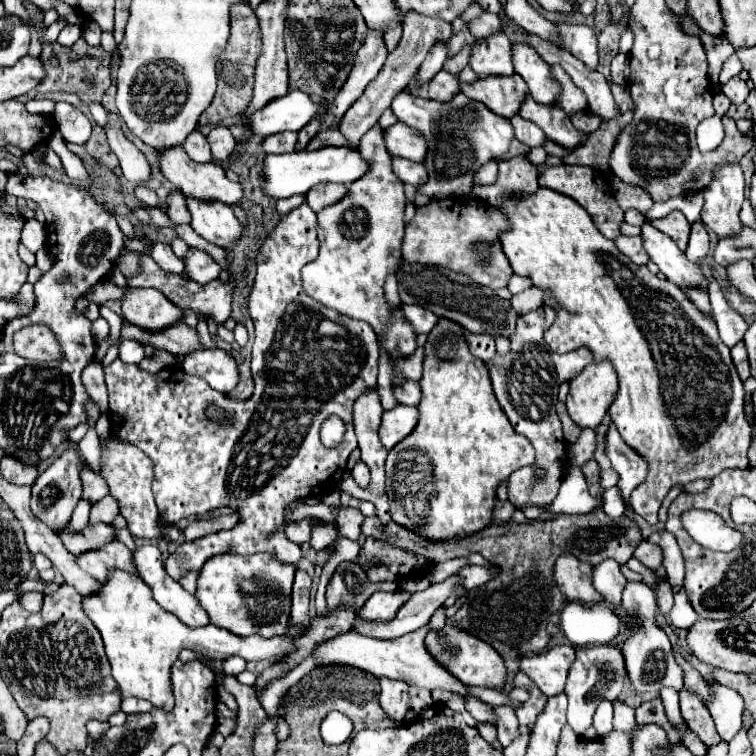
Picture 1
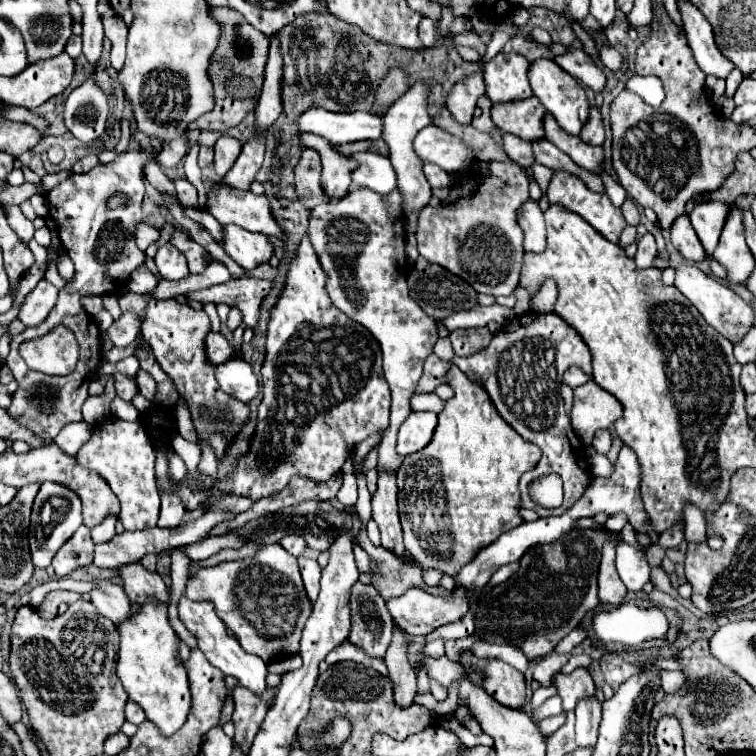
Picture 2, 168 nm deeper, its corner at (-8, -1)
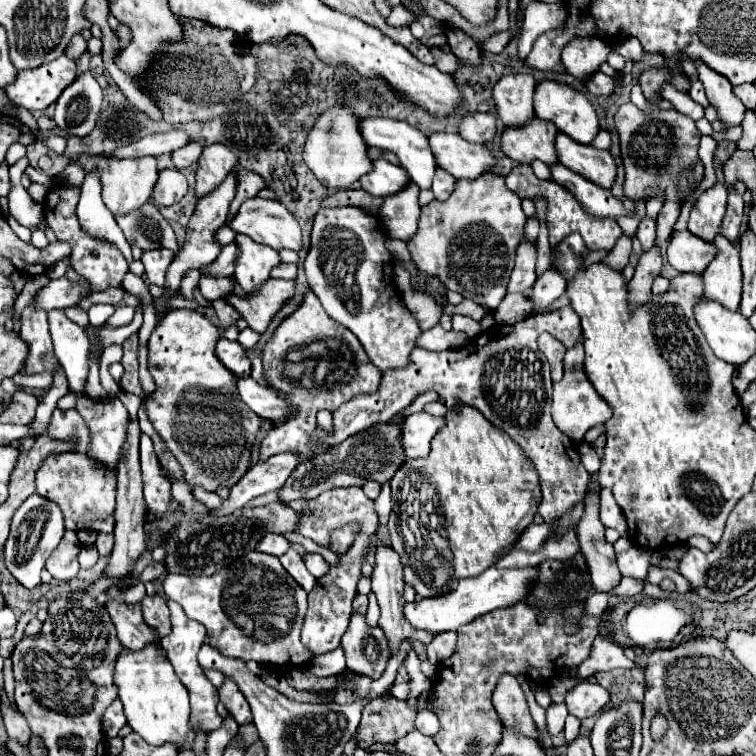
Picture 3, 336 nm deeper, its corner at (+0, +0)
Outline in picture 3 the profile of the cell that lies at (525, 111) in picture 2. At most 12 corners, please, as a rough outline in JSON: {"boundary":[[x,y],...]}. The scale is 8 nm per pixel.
{"boundary":[[532,118],[504,128],[502,152],[518,164],[542,160],[552,166],[558,130]]}

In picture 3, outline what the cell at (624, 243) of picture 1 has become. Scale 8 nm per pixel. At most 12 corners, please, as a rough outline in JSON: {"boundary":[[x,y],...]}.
{"boundary":[[644,218],[638,226],[642,250],[656,240],[656,218]]}

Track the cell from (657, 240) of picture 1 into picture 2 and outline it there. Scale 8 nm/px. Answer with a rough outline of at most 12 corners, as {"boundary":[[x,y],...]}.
{"boundary":[[692,261],[674,285],[732,343],[754,323],[752,307]]}

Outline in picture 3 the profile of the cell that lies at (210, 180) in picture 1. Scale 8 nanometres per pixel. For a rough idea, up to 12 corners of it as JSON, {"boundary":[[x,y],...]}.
{"boundary":[[246,200],[230,228],[274,250],[302,248],[284,204]]}

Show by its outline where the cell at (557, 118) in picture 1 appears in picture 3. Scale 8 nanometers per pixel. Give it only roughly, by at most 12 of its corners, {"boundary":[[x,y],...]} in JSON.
{"boundary":[[560,132],[560,162],[608,190],[616,162],[608,150],[578,144]]}

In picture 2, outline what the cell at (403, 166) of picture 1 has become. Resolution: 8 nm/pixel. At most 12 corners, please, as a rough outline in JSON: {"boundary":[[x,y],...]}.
{"boundary":[[424,163],[424,175],[432,187],[450,185],[444,169]]}

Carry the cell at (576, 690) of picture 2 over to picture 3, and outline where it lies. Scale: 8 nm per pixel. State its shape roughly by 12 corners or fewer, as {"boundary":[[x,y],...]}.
{"boundary":[[582,682],[566,694],[570,714],[584,720],[612,706],[600,684]]}

